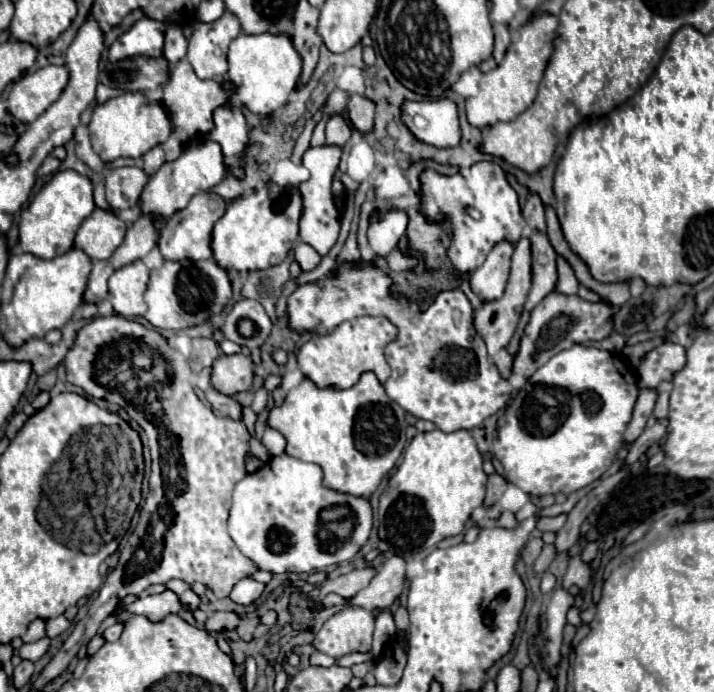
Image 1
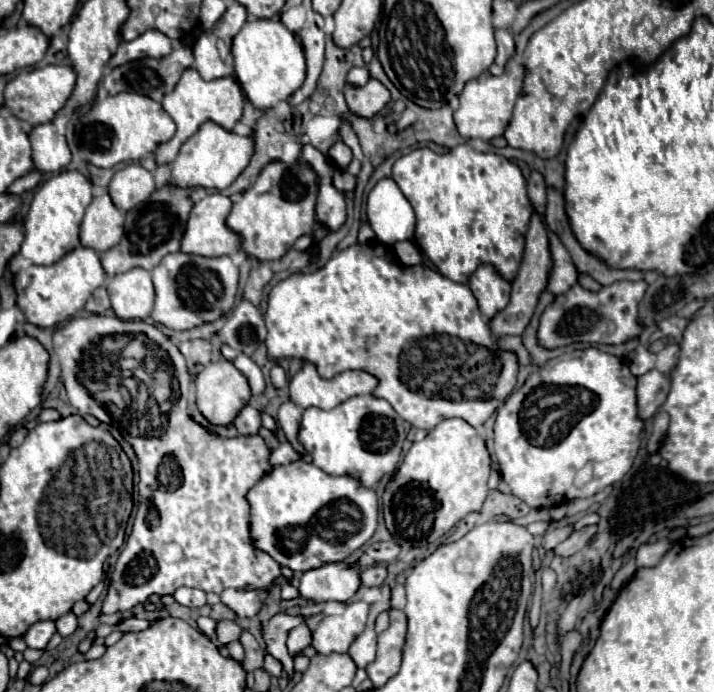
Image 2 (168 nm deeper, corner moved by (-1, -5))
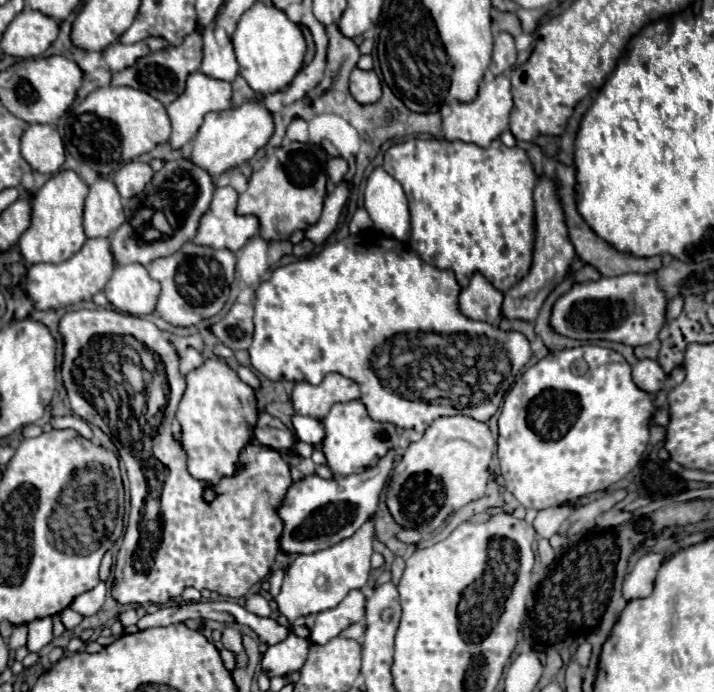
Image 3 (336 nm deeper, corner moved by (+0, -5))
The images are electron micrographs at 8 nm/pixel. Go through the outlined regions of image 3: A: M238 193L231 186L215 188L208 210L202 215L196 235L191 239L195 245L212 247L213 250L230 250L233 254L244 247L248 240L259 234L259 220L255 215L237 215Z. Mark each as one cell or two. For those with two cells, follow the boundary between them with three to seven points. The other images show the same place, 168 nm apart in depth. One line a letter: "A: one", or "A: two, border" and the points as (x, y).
A: one

